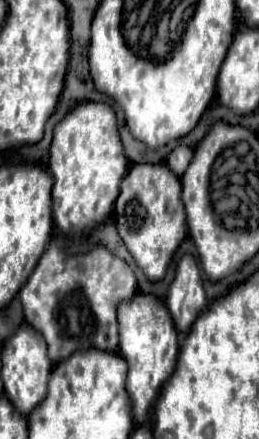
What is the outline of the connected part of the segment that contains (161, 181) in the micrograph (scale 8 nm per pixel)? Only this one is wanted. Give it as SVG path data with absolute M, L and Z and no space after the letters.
M134 163L126 173L114 207L114 219L128 251L150 281L164 277L166 267L186 237L186 213L180 199L180 179L166 163Z

